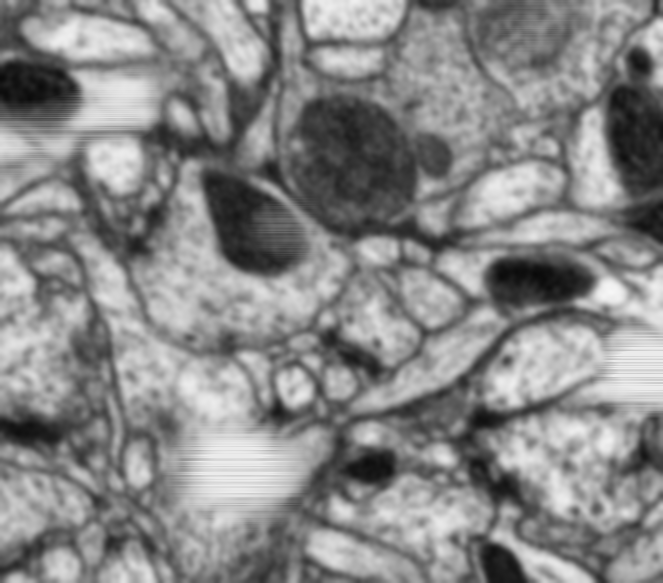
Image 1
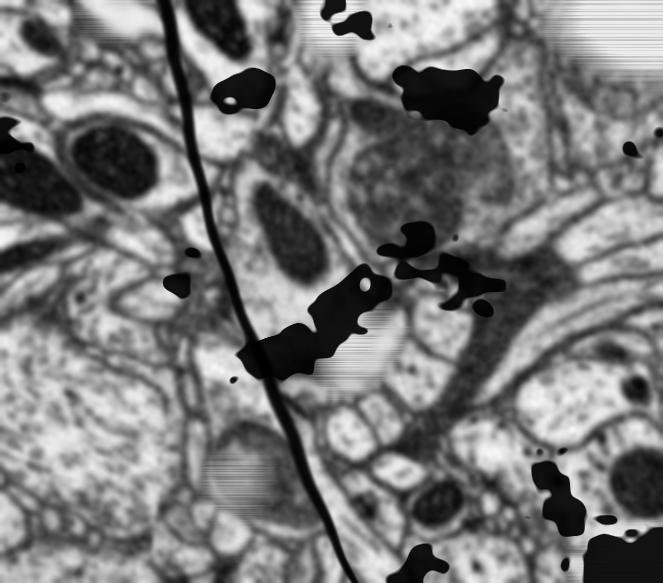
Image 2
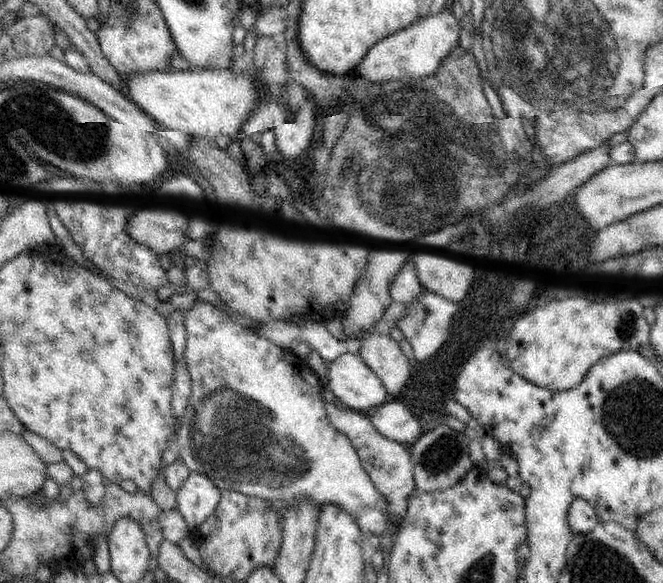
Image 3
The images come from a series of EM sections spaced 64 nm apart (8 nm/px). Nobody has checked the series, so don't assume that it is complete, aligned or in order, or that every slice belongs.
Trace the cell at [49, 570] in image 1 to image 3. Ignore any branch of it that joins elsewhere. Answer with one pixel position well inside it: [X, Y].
[129, 558]

